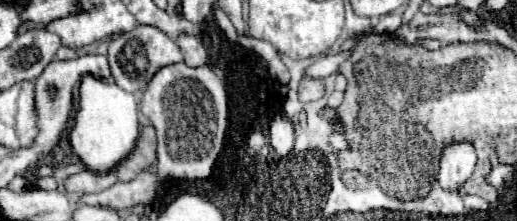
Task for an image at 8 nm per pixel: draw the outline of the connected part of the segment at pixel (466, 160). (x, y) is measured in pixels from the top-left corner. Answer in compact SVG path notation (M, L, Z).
M467 142L449 144L443 152L441 168L437 174L439 186L451 194L457 194L459 188L471 178L475 162L477 162L477 156L471 144Z

